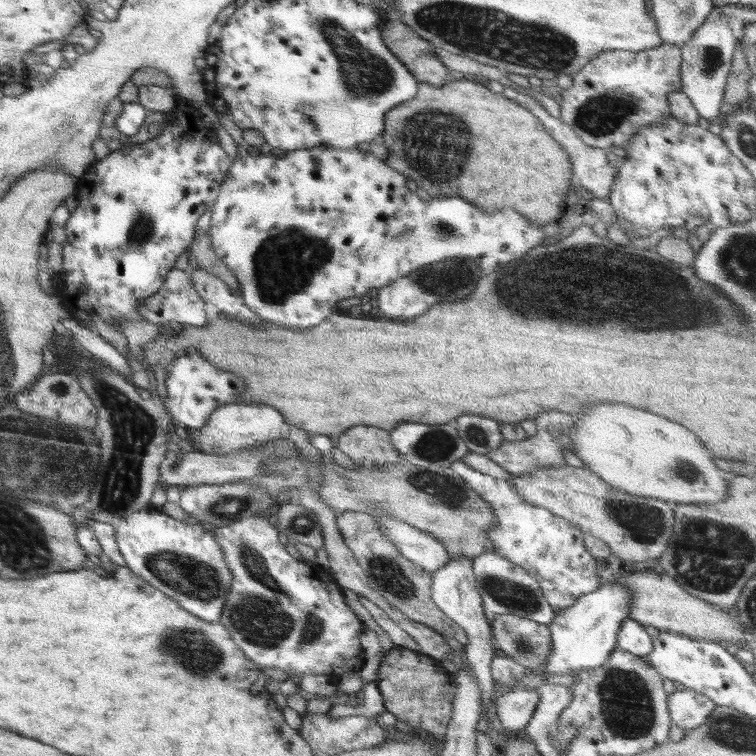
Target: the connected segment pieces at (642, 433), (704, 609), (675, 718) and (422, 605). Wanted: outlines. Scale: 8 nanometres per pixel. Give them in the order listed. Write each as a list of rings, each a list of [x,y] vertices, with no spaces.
[[[620,404],[592,406],[582,414],[582,422],[578,424],[578,430],[572,434],[571,429],[569,436],[570,452],[573,452],[586,465],[585,469],[627,493],[662,499],[673,505],[720,502],[728,496],[728,478],[731,475],[716,466],[711,450],[688,428],[658,414],[630,408],[630,406],[620,406]]]
[[[634,572],[630,576],[620,576],[615,578],[616,584],[630,586],[630,619],[643,625],[654,626],[670,632],[684,634],[695,639],[706,639],[709,641],[730,640],[738,642],[740,646],[746,646],[742,642],[745,638],[740,622],[735,616],[730,616],[731,611],[720,609],[719,607],[708,604],[688,594],[682,587],[670,576],[666,574],[656,574],[656,572]]]
[[[685,689],[668,695],[667,706],[671,722],[688,731],[704,724],[717,704],[706,695]]]
[[[346,511],[336,516],[336,522],[344,543],[365,572],[368,586],[371,586],[372,590],[376,590],[380,596],[408,618],[429,626],[444,637],[456,638],[462,645],[466,645],[468,642],[466,631],[454,620],[448,618],[432,600],[431,574],[400,554],[396,544],[381,534],[378,520],[374,516],[368,513]]]

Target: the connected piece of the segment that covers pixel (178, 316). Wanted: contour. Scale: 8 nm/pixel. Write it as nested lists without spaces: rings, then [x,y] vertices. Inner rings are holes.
[[[174,268],[166,274],[160,290],[138,306],[138,313],[152,324],[166,325],[175,320],[200,328],[208,324],[204,306],[204,300],[194,289],[190,272]]]

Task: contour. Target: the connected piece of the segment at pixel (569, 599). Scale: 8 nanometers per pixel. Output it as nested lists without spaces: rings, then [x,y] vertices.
[[[462,460],[453,463],[449,469],[492,505],[499,525],[487,534],[494,543],[493,552],[520,565],[536,578],[554,615],[560,615],[560,611],[572,606],[578,597],[598,589],[600,578],[597,558],[584,546],[585,534],[578,526],[552,514],[550,510],[524,501],[516,487],[507,480],[474,471],[468,464],[463,464]]]

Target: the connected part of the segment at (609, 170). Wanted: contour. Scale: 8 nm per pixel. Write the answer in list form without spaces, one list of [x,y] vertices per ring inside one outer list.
[[[504,88],[502,94],[506,98],[512,98],[514,102],[520,102],[522,106],[528,106],[528,110],[532,110],[532,114],[536,114],[542,122],[542,127],[552,135],[552,138],[556,139],[568,153],[570,161],[572,161],[572,177],[578,178],[580,180],[581,186],[590,191],[595,198],[597,199],[610,199],[611,193],[613,192],[612,182],[614,178],[618,176],[619,164],[610,165],[608,163],[608,157],[605,150],[602,150],[598,147],[588,146],[582,139],[572,130],[571,126],[568,126],[568,123],[562,121],[562,119],[552,117],[544,107],[540,106],[540,103],[536,101],[533,97],[522,96],[510,88]]]

